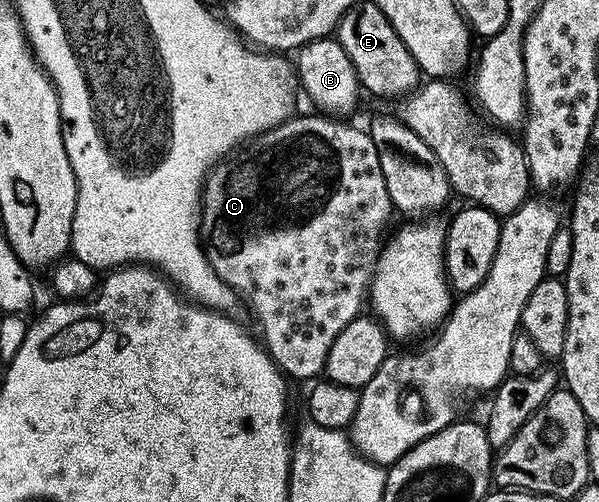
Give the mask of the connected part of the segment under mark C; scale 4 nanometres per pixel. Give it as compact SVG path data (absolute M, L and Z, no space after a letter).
M324 114L316 116L293 115L283 120L278 126L260 132L250 140L245 140L239 148L232 149L224 159L220 160L208 171L202 185L202 203L198 217L198 228L202 233L202 243L208 253L210 266L224 279L241 297L248 299L254 315L260 319L260 326L264 330L263 343L266 351L275 362L277 368L285 377L312 382L323 373L326 358L330 354L330 346L334 346L334 338L356 316L361 315L363 304L365 307L372 277L376 274L382 258L384 237L382 234L388 224L394 207L388 196L386 182L378 159L378 150L365 129L350 126L347 121L329 118Z

